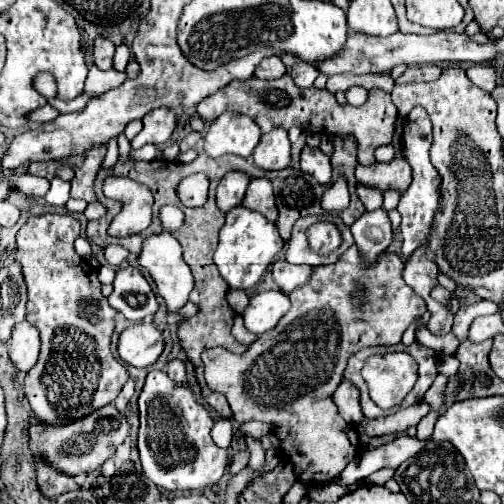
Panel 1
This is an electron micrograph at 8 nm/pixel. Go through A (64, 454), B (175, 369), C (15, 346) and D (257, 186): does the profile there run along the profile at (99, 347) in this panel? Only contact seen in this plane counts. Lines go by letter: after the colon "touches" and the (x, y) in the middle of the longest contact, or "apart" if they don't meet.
A: touches (69, 423)
B: apart
C: touches (39, 342)
D: apart

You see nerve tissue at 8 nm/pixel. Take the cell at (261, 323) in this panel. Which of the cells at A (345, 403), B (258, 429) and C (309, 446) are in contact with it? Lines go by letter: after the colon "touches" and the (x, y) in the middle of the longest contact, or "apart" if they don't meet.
A: apart
B: apart
C: touches (280, 318)

